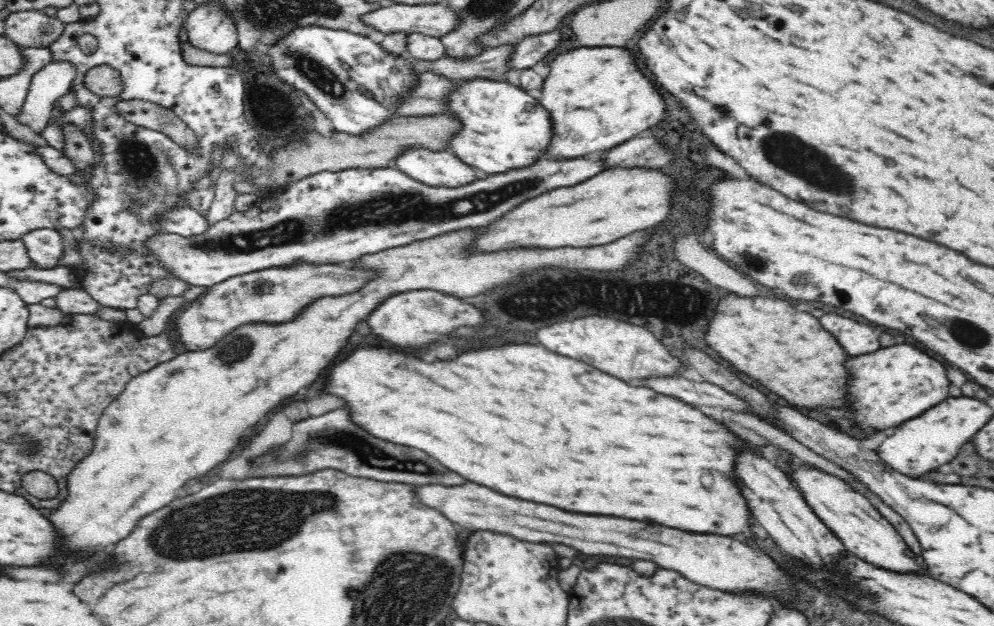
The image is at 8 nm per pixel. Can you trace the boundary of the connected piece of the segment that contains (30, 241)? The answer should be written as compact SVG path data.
M53 228L31 230L22 236L32 262L46 268L56 267L56 262L61 256L61 239L58 231Z

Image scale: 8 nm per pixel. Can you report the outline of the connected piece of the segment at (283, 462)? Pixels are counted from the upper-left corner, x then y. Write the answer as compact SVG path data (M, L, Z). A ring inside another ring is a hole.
M332 410L322 416L314 416L310 420L296 422L293 426L293 436L290 442L280 445L276 452L268 452L249 461L250 471L245 478L276 477L276 476L306 476L318 470L339 470L350 476L369 478L382 482L408 483L413 486L463 485L464 478L457 472L440 466L430 454L422 450L412 450L408 446L390 444L382 438L372 436L366 428L360 428L352 422L352 414L348 410Z

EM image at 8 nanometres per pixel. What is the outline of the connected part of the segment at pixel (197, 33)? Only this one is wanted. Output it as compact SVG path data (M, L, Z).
M217 2L196 6L184 22L188 42L194 48L214 55L232 55L238 36L231 18Z

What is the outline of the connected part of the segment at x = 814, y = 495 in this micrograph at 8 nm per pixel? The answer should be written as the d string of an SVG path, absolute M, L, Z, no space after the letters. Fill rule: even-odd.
M796 470L794 474L806 502L812 506L812 510L820 516L820 520L844 542L847 552L860 560L896 574L910 576L932 576L932 569L926 563L926 559L920 554L914 554L900 536L900 532L888 520L882 518L876 508L865 497L850 486L846 486L842 480L822 474L818 470Z

